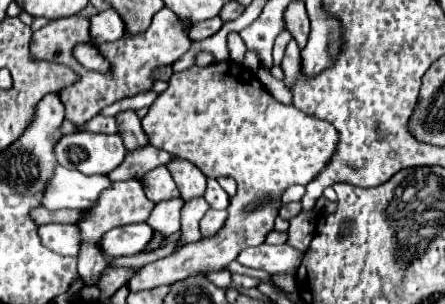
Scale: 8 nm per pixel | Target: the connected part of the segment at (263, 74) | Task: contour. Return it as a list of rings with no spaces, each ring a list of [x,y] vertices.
[[[265,67],[258,68],[256,72],[256,76],[261,81],[261,83],[268,89],[273,97],[275,97],[278,101],[286,104],[292,104],[292,95],[291,92],[286,89],[283,80],[277,80],[273,78],[269,69]]]

